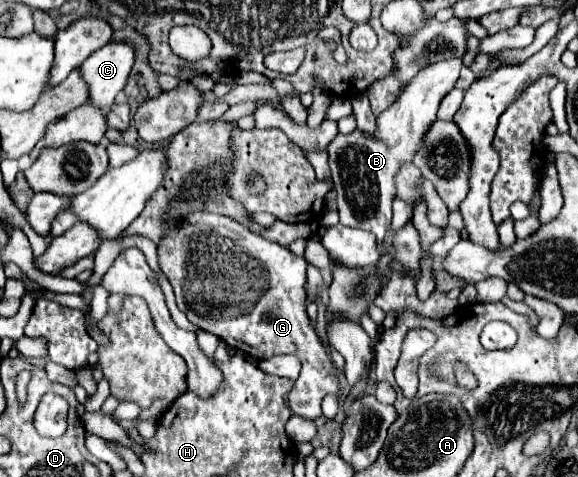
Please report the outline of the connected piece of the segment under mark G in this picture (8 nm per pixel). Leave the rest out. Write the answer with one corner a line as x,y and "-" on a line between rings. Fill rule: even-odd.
196,212
164,234
164,244
158,246
158,262
174,288
178,308
200,330
216,334
230,348
234,344
236,350
242,350
256,360
264,360
274,354
294,354
302,362
302,372
290,390
290,410
308,420
320,418
320,402
326,394
338,392
338,376
330,354
314,332
304,308
306,260
302,256
294,256
288,248
250,232
250,228
240,226
230,218

